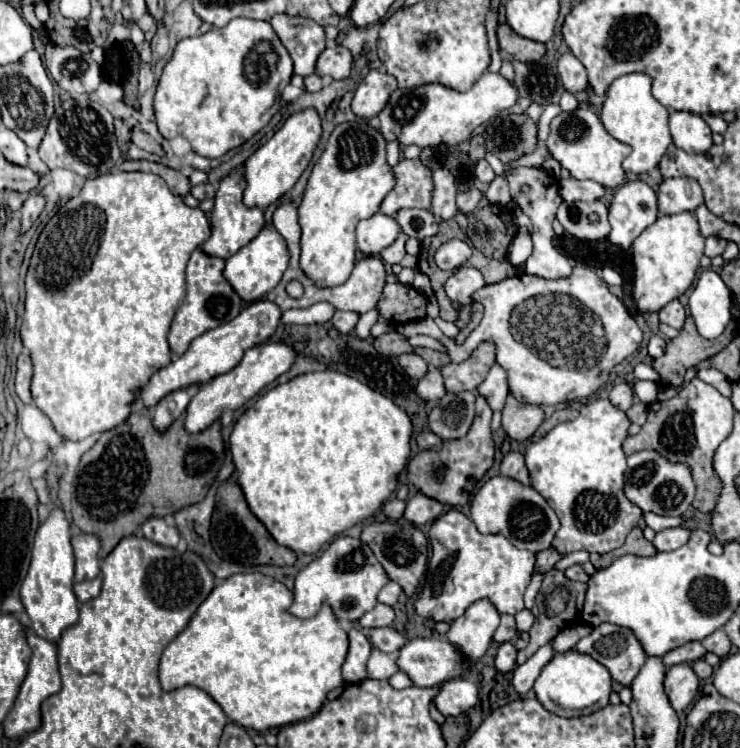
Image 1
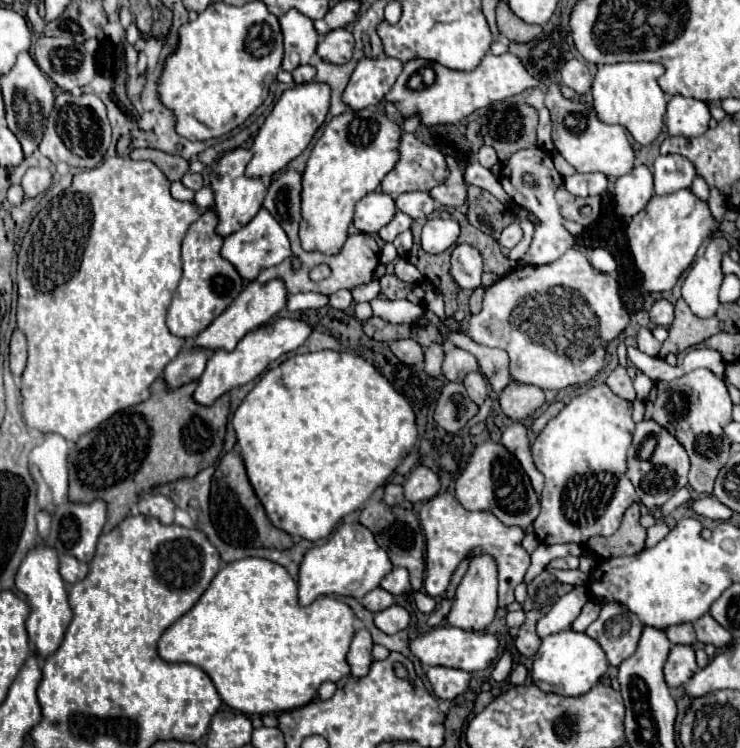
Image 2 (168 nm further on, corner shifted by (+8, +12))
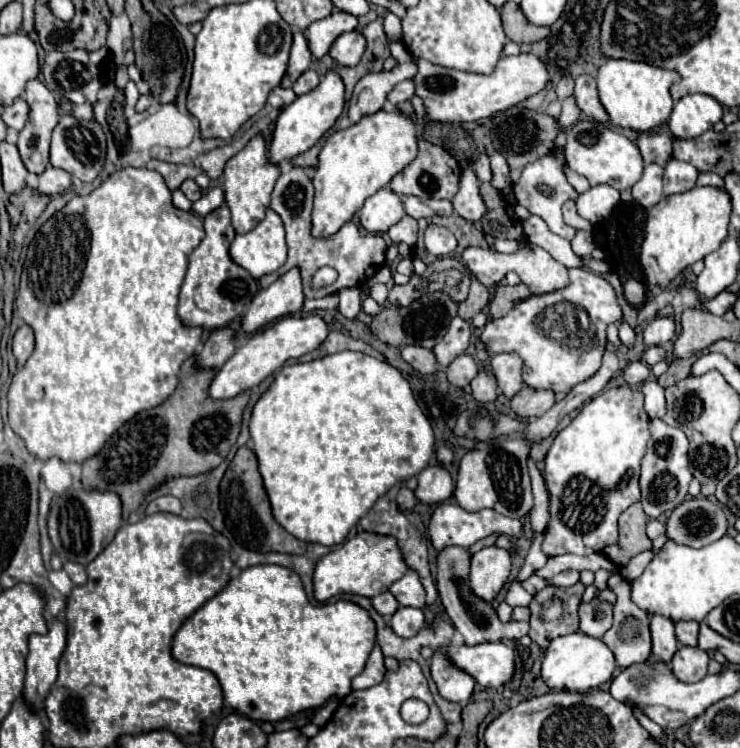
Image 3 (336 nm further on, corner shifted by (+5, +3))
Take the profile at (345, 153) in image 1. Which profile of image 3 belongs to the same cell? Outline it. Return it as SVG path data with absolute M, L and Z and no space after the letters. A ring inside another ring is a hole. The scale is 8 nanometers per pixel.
M378 111L374 115L366 115L348 129L334 131L318 155L318 167L312 177L316 189L312 211L314 237L332 237L338 233L346 221L352 221L354 213L362 209L370 195L386 187L394 175L398 175L410 161L414 161L416 151L414 123L400 111Z

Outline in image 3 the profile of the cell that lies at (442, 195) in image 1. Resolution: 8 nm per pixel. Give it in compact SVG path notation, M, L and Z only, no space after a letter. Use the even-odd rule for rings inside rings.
M470 167L462 171L460 189L452 197L452 205L454 205L454 211L466 221L480 221L482 215L486 213L484 201L480 199L480 193L478 193L478 179Z

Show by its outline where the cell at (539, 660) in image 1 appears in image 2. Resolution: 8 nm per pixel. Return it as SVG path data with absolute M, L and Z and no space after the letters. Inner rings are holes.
M575 586L573 592L565 594L547 616L543 616L543 620L539 620L537 624L537 632L539 636L549 636L555 634L559 630L571 628L573 620L579 616L583 604L589 602L589 592L585 586Z

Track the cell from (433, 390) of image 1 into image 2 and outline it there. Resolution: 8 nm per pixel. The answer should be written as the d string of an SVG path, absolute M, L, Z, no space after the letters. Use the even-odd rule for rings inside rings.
M429 344L425 348L425 372L429 376L439 376L441 374L441 362L443 362L443 344Z

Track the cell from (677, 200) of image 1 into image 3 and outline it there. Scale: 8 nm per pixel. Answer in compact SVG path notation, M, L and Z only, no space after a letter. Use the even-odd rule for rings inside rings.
M670 159L664 167L664 195L684 193L696 187L698 171L690 163L682 163L676 159Z

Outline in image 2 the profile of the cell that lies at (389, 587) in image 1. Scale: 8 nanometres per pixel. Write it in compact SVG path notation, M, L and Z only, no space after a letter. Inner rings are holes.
M393 568L383 580L381 580L381 586L391 592L393 596L399 596L399 594L411 594L413 588L411 588L411 582L409 582L409 572L405 568Z

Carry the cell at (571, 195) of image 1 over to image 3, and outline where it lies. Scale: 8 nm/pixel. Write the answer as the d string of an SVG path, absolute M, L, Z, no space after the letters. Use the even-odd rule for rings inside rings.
M594 185L580 193L576 199L578 213L590 223L598 223L610 215L610 211L620 201L620 193L610 185Z

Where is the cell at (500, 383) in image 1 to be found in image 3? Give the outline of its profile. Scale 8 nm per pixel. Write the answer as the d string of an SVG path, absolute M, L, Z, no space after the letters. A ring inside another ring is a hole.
M498 353L490 359L492 373L498 381L500 391L510 399L522 389L522 361L516 353Z

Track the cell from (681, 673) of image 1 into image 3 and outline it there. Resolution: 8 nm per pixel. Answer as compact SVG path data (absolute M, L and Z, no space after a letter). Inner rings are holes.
M680 647L670 661L670 669L678 677L678 681L692 683L700 681L706 675L708 661L710 657L706 651L698 647Z

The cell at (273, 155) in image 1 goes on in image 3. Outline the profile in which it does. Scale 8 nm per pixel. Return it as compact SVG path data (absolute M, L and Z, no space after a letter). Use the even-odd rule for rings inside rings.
M328 71L316 89L296 97L290 105L286 105L280 111L268 147L268 161L278 165L284 159L294 159L296 155L306 153L336 123L342 109L344 109L344 83L334 71Z

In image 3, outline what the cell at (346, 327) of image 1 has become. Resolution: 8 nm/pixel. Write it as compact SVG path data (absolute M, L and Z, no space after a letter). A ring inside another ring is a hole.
M352 287L352 289L342 289L338 293L340 297L340 305L338 305L338 311L346 317L346 319L354 319L358 313L360 313L360 305L362 305L362 299L360 299L360 289L358 287Z

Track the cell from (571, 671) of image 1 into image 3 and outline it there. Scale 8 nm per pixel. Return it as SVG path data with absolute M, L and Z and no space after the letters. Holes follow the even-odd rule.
M580 631L556 637L544 651L544 659L542 659L542 679L550 689L556 691L566 689L576 693L586 693L588 689L596 689L602 683L610 681L614 669L616 669L616 661L612 651L600 639L588 637Z

